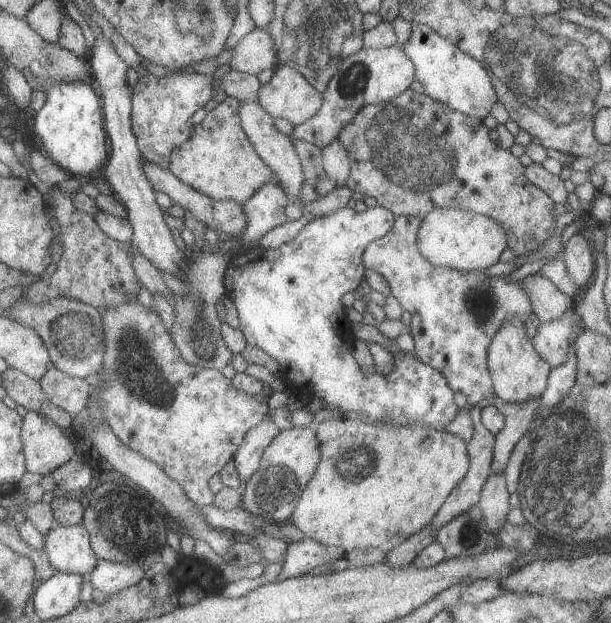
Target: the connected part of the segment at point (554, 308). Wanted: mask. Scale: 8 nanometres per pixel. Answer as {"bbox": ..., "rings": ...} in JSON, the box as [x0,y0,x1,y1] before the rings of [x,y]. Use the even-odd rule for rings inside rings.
{"bbox":[521,273,574,323],"rings":[[[540,273],[525,277],[521,283],[540,323],[559,318],[574,304],[572,297],[562,293],[549,278]]]}

